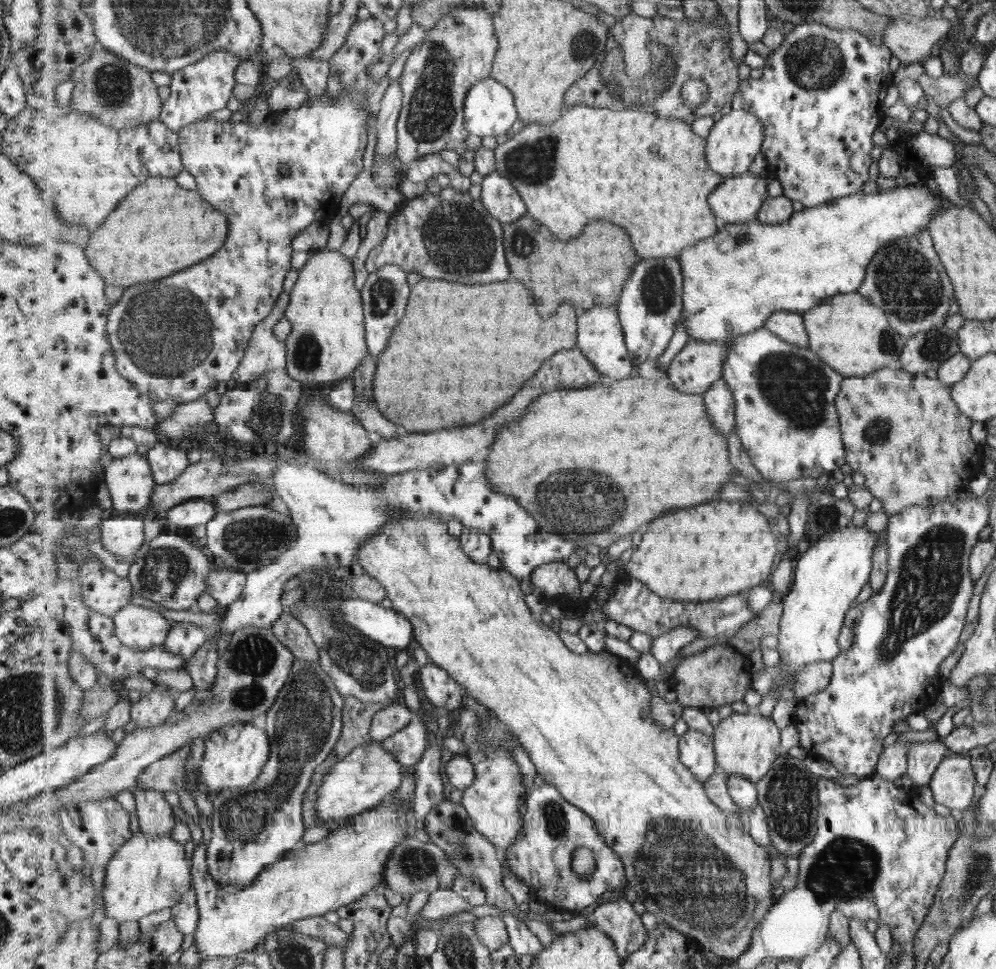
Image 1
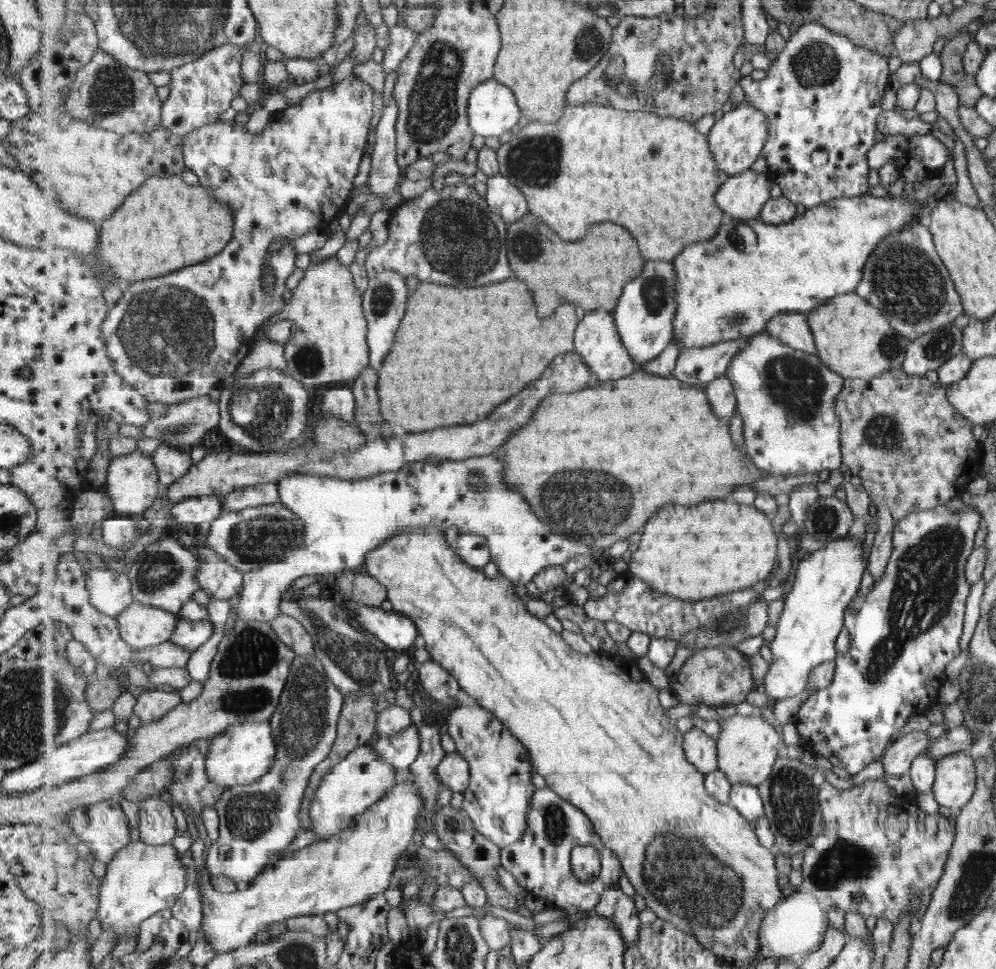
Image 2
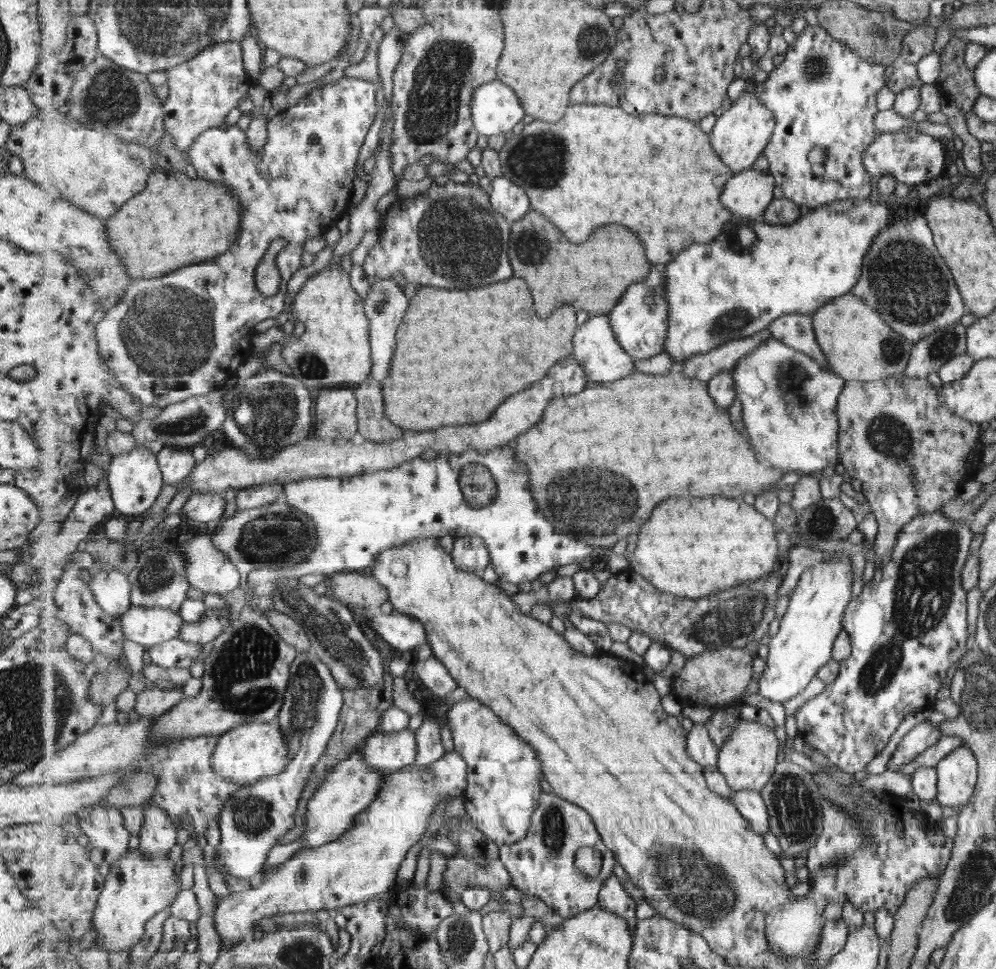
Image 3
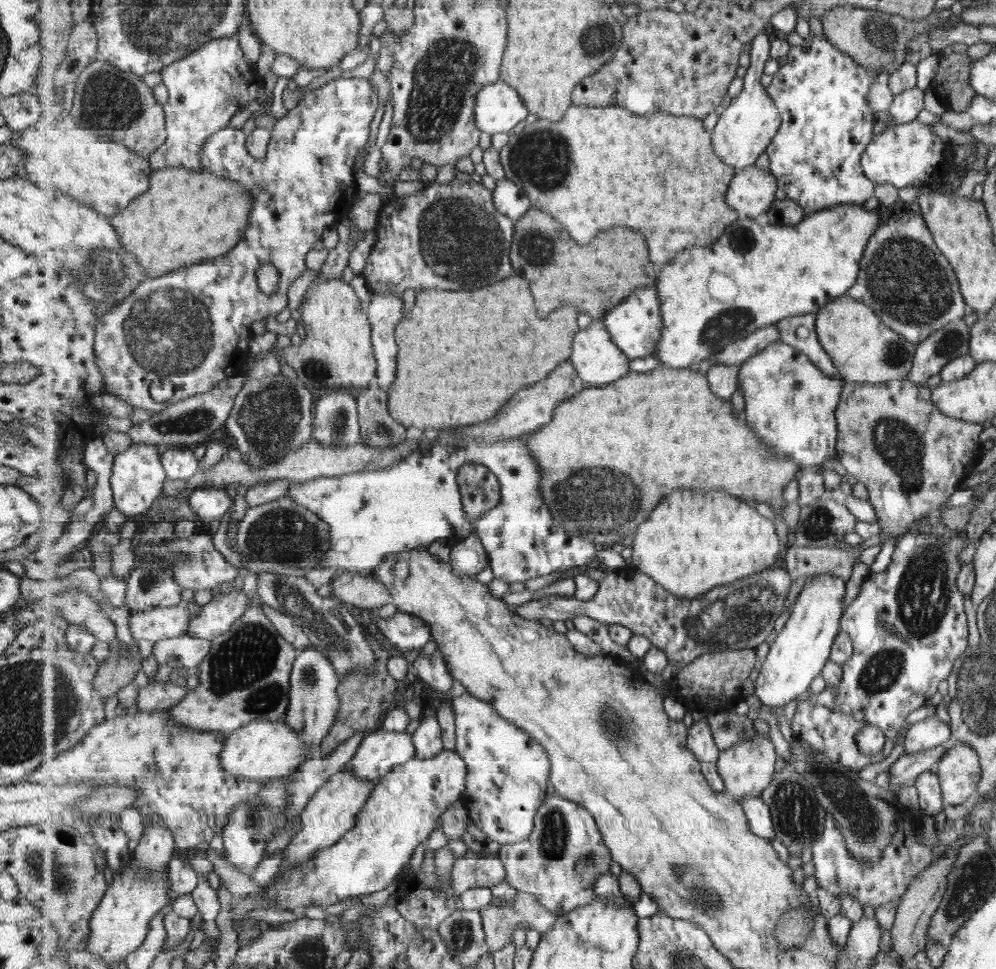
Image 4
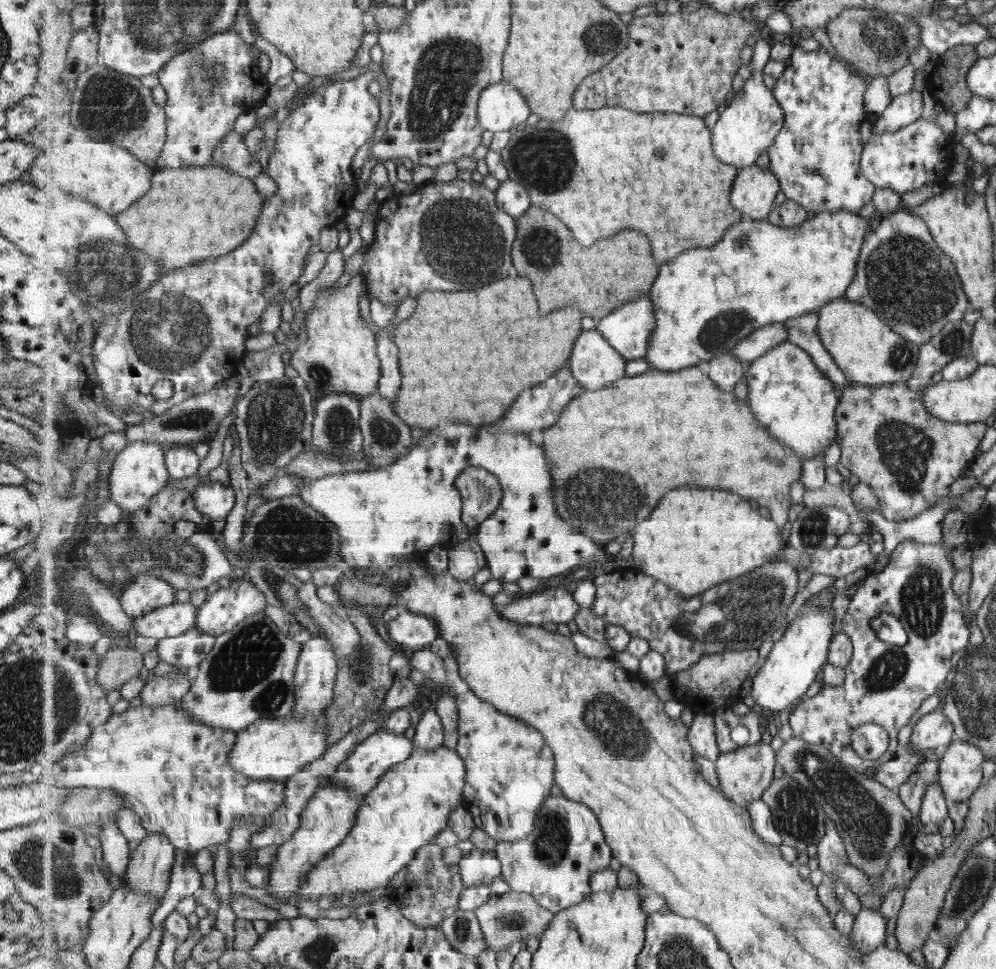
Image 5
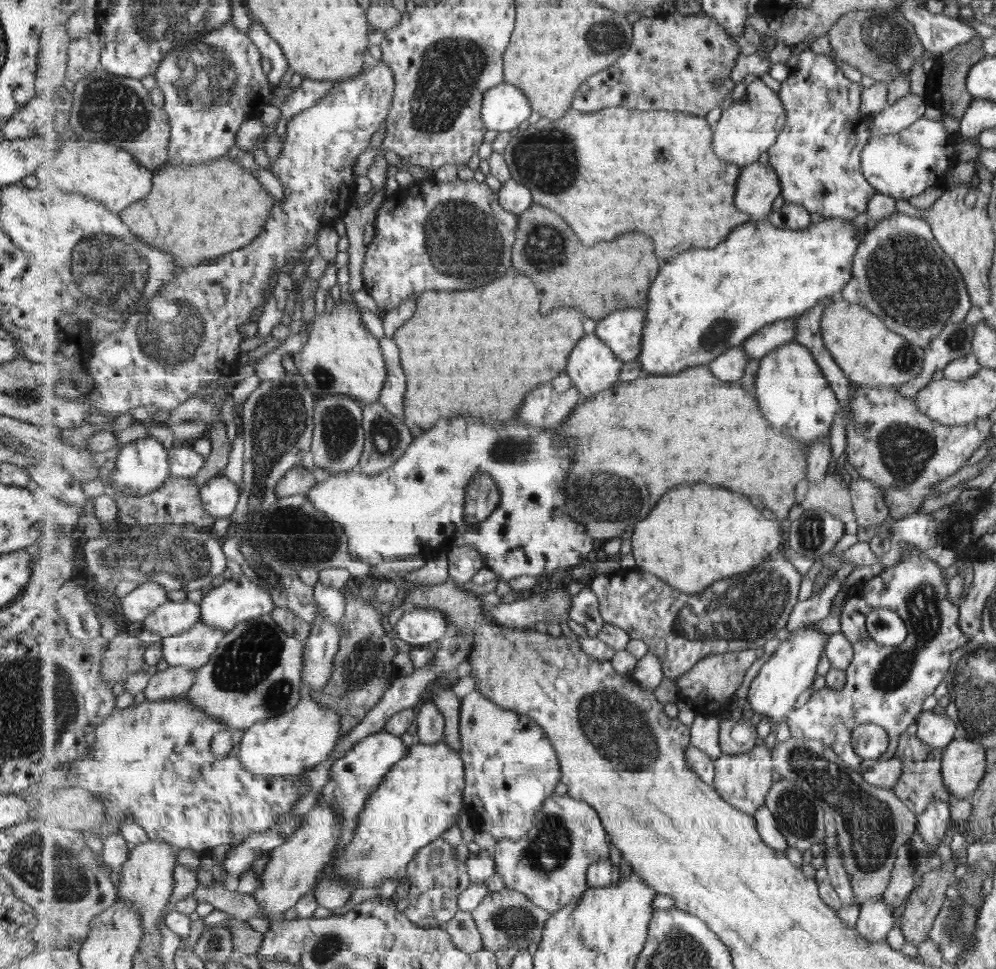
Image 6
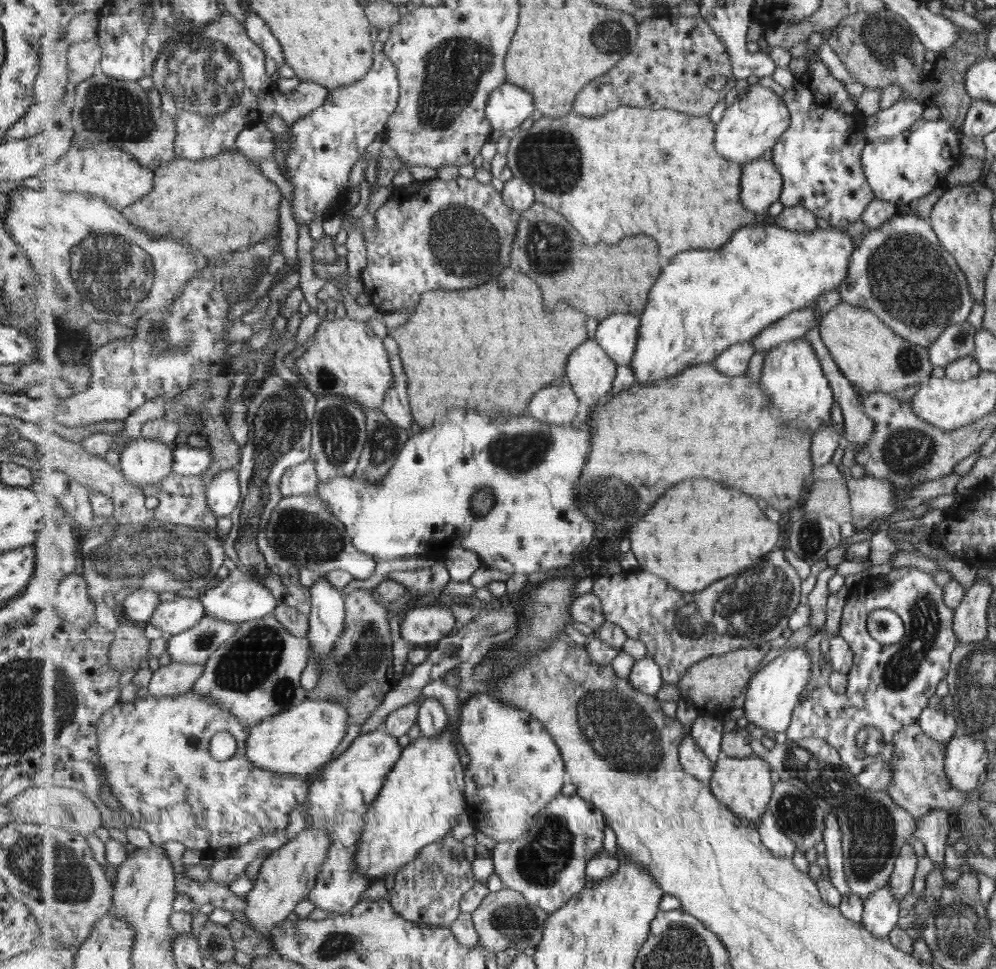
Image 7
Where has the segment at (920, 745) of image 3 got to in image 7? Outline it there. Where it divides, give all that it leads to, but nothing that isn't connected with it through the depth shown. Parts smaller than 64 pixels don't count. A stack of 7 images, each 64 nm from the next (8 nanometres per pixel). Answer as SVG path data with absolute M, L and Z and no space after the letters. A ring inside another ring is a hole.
M940 707L927 708L919 714L918 725L923 730L923 735L930 736L937 743L946 744L957 733L957 719L951 710Z

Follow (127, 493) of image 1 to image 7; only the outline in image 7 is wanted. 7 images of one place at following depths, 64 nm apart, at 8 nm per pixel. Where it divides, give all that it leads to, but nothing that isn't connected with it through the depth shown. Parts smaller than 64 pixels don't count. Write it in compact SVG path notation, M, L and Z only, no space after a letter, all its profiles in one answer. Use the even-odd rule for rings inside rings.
M143 437L126 444L119 467L138 486L161 483L174 472L173 445Z

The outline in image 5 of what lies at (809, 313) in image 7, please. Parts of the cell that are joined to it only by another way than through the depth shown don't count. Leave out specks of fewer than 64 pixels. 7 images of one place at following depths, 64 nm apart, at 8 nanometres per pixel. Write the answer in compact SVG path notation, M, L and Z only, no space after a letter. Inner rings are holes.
M775 323L774 325L755 330L755 333L739 341L738 344L729 351L733 356L736 356L738 360L748 365L756 358L763 356L768 350L787 341L788 338L789 329L785 327L785 324Z

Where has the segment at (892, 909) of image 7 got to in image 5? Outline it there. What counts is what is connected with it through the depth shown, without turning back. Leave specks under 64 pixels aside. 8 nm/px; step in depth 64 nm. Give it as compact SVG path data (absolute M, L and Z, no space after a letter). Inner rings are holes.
M864 908L856 916L851 932L856 947L863 953L873 953L887 938L887 919L880 908Z

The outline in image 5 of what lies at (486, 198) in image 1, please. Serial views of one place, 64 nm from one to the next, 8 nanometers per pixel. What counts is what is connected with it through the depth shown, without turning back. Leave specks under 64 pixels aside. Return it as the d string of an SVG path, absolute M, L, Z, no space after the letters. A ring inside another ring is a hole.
M512 178L499 184L496 190L498 206L511 214L516 220L527 213L533 206L529 191L522 184L515 182Z

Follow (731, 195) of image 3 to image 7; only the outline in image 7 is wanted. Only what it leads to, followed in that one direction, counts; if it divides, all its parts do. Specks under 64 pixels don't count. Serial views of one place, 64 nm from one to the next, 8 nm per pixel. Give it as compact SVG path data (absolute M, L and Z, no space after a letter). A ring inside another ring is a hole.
M757 159L747 163L743 167L743 206L747 206L749 211L757 213L757 216L761 216L765 214L765 212L769 212L770 207L774 205L775 202L780 201L783 195L785 182L783 180L782 171L775 166L772 159Z

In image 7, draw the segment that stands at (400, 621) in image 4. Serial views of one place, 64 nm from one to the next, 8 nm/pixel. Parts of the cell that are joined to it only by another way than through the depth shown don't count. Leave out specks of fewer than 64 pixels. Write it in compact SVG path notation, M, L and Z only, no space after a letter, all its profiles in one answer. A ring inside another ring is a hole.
M442 604L415 606L402 615L400 634L412 646L432 647L445 638L455 626L455 608Z

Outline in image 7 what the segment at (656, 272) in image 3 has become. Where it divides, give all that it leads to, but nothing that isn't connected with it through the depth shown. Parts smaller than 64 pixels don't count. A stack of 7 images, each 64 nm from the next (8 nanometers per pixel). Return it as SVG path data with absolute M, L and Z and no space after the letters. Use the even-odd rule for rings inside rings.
M615 313L598 324L595 340L621 365L633 362L642 314Z

